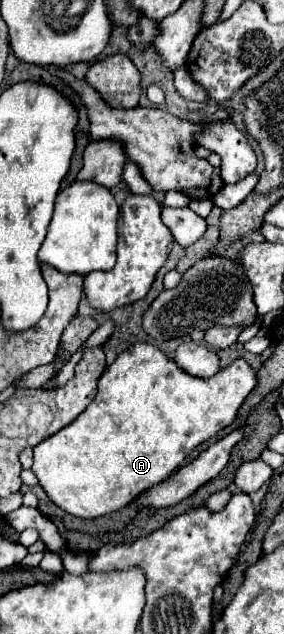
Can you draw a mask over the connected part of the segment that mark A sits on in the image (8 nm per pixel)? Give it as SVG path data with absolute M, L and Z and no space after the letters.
M136 343L128 351L120 353L112 367L102 373L94 401L78 415L78 419L34 447L34 465L32 449L24 449L20 453L20 463L24 469L32 467L48 499L62 511L80 519L108 515L126 507L142 491L162 483L194 447L228 427L254 385L256 373L244 359L220 369L214 377L200 379L176 367L174 359L166 357L158 347L150 343Z

